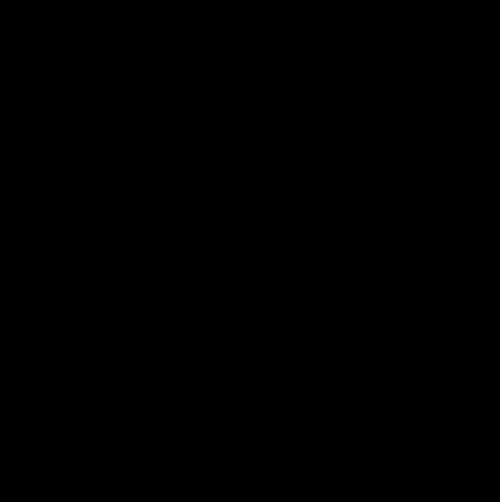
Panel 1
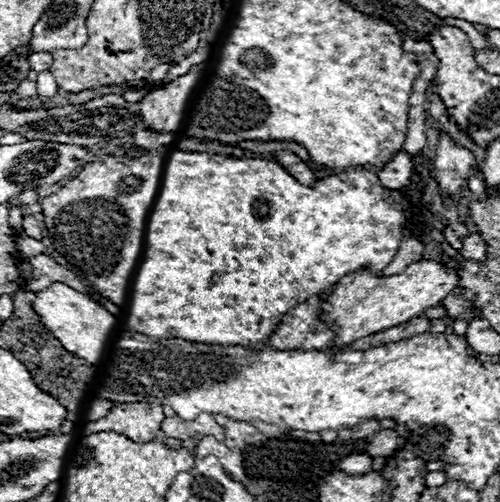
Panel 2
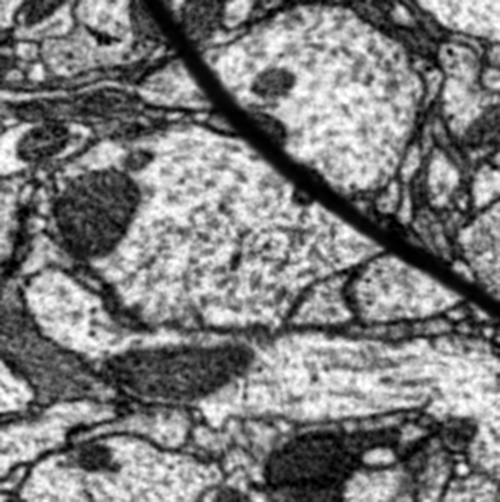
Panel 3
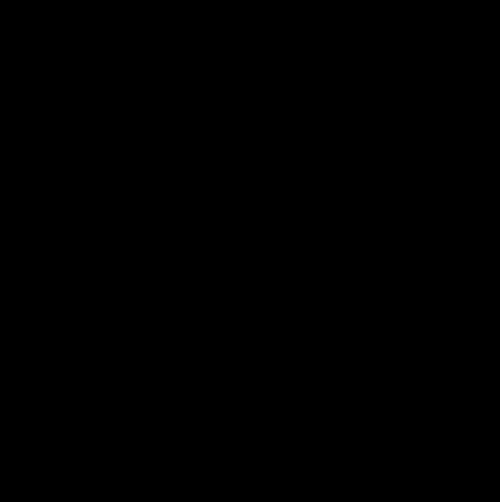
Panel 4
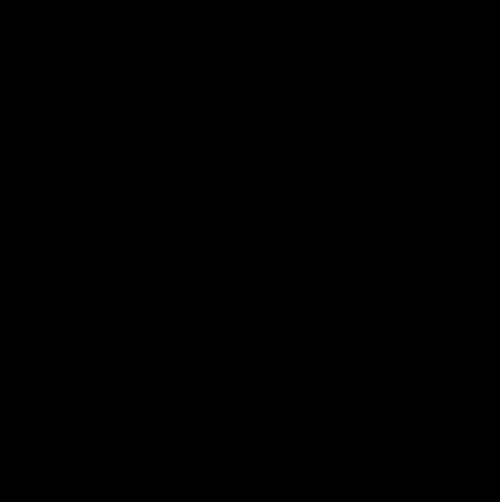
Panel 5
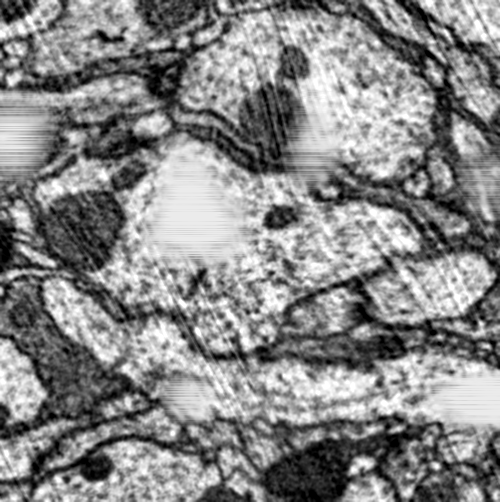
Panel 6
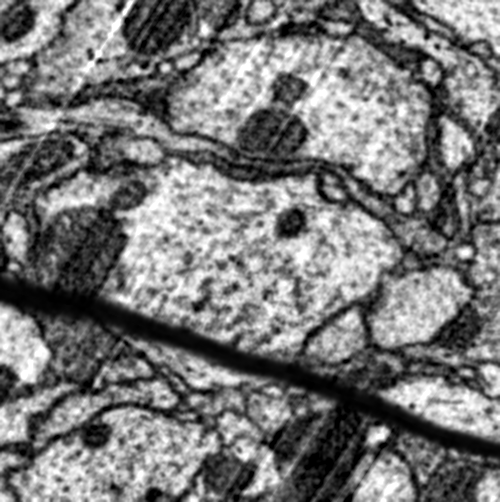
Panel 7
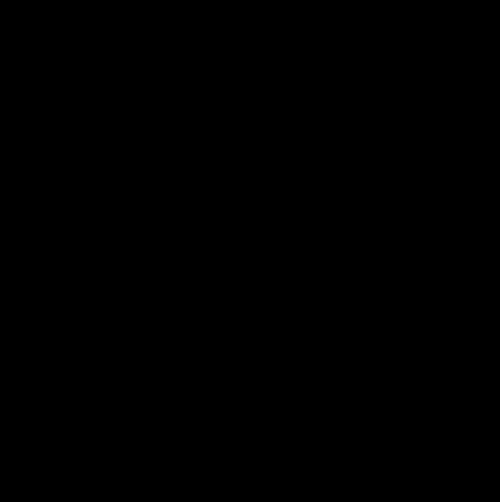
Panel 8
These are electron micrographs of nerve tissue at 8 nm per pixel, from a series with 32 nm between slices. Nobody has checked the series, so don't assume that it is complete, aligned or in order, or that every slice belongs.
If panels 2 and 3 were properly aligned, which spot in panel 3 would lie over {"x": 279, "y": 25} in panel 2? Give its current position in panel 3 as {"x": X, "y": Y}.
{"x": 299, "y": 40}

